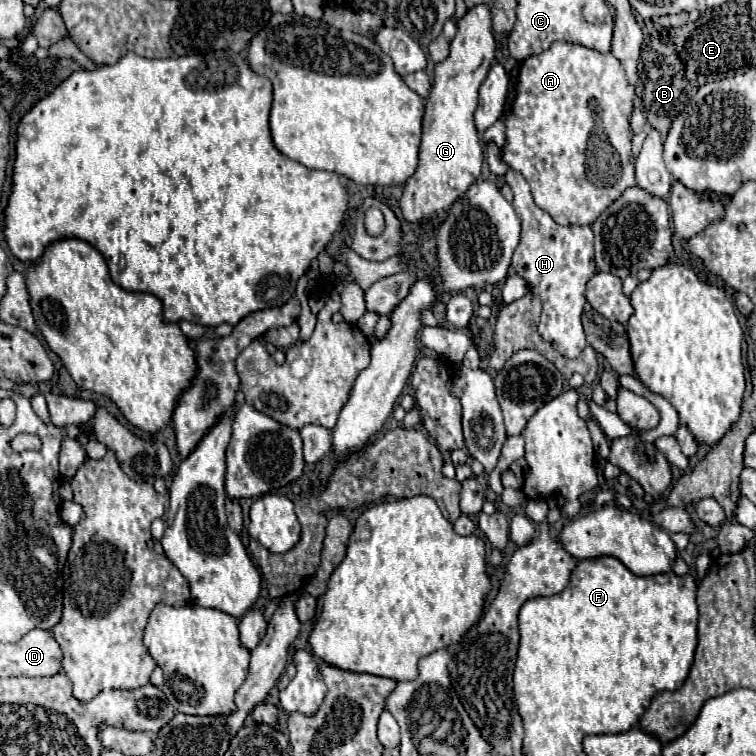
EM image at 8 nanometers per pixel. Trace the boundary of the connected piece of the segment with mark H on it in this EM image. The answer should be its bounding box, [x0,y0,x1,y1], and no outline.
[506,173,596,359]

